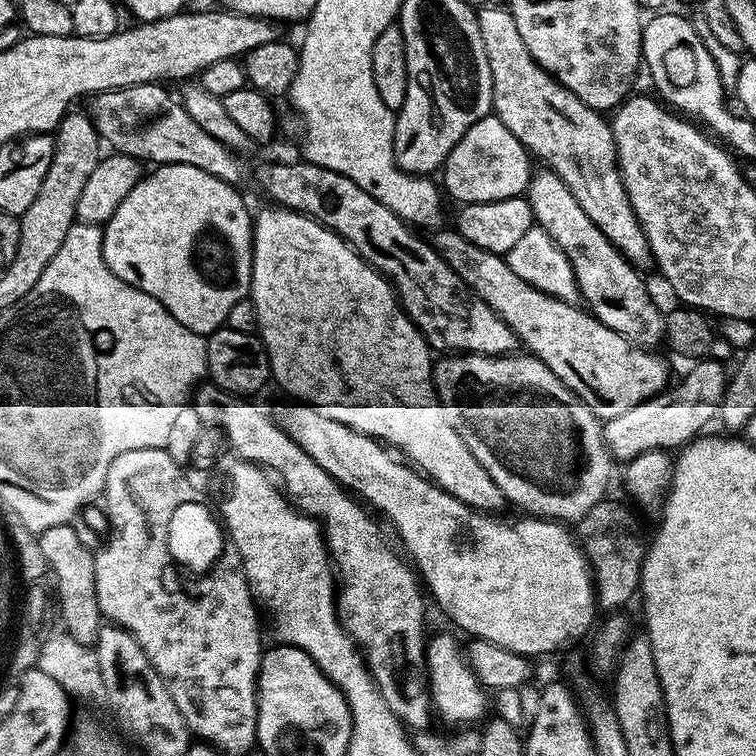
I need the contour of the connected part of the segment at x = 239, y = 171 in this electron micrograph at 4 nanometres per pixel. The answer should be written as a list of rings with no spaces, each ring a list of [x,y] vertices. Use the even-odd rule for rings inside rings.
[[[163,83],[139,84],[119,88],[117,92],[98,92],[91,97],[92,124],[101,141],[109,149],[125,156],[135,156],[141,162],[153,160],[153,165],[189,164],[214,174],[222,182],[240,186],[244,180],[244,164],[239,155],[222,142],[210,138],[190,114],[181,106],[179,99],[167,92]]]

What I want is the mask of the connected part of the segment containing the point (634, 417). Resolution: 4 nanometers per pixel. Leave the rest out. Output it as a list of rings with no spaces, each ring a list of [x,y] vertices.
[[[705,358],[689,368],[692,369],[677,388],[669,387],[638,406],[630,406],[630,410],[618,414],[618,418],[603,421],[604,441],[617,461],[629,462],[646,451],[679,450],[697,439],[711,420],[713,423],[717,419],[724,391],[728,389],[729,373],[725,365],[719,360]]]

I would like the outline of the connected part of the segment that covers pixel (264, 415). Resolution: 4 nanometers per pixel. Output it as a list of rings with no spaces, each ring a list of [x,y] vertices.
[[[211,382],[201,383],[190,400],[201,425],[222,430],[222,434],[228,439],[228,448],[236,451],[233,453],[239,459],[249,460],[251,464],[258,464],[274,474],[288,503],[297,512],[312,517],[322,529],[326,551],[338,577],[338,615],[344,631],[352,637],[353,644],[362,653],[372,680],[391,712],[407,729],[416,732],[431,729],[434,705],[432,690],[428,686],[426,635],[424,636],[425,593],[417,573],[411,567],[408,569],[403,558],[384,541],[384,536],[376,525],[377,517],[353,493],[342,487],[330,474],[326,474],[326,470],[322,470],[322,466],[318,466],[318,462],[314,462],[314,458],[310,458],[310,454],[306,454],[306,450],[302,450],[302,446],[294,442],[294,438],[287,436],[280,429],[273,413],[271,416],[262,405],[252,403],[256,402],[222,392]]]

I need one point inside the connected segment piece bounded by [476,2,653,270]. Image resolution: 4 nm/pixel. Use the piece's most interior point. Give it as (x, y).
(556, 126)

